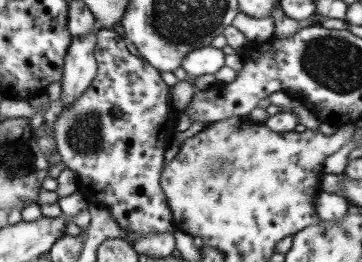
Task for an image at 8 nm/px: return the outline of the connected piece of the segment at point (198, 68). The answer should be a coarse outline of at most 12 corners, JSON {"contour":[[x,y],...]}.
{"contour":[[207,46],[185,55],[181,68],[194,79],[215,74],[225,64],[221,49]]}

